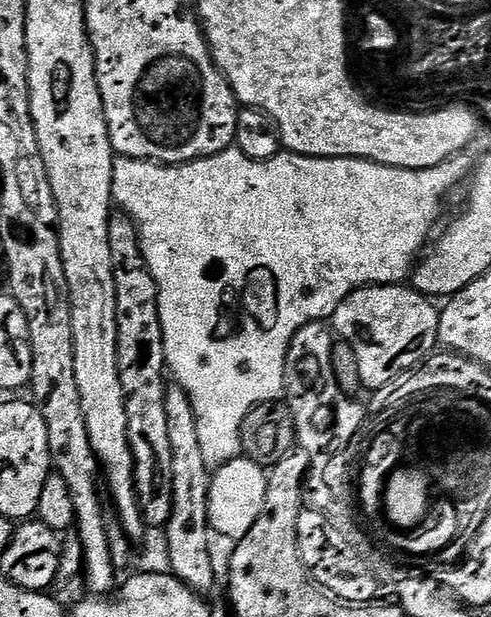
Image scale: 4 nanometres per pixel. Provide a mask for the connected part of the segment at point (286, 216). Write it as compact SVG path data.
M231 146L225 152L208 156L204 160L194 160L191 164L165 165L151 164L148 160L115 159L112 174L113 203L117 207L119 204L122 207L119 209L128 214L138 227L138 241L142 243L142 253L158 287L166 366L169 375L178 379L175 380L177 387L184 388L190 396L192 410L196 414L196 434L200 434L200 450L204 450L206 464L221 466L229 460L239 459L243 455L242 423L246 415L264 402L283 399L288 350L292 338L301 328L329 321L340 302L344 302L344 298L348 298L358 288L368 288L371 284L400 284L413 273L431 239L430 231L442 212L442 199L462 179L463 183L471 175L472 160L470 164L468 157L459 154L431 168L393 168L351 156L297 156L295 152L285 150L271 160L253 160L239 152L237 147Z

